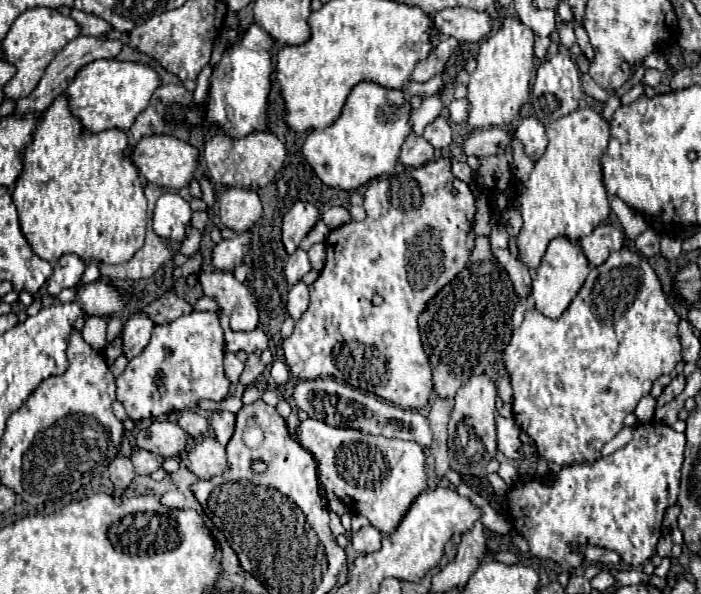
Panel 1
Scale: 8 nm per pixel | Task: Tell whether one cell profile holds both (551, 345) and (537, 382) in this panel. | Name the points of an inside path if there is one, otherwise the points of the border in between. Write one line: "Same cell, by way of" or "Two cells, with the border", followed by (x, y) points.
Same cell, by way of (540, 364)

